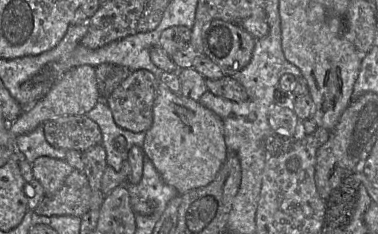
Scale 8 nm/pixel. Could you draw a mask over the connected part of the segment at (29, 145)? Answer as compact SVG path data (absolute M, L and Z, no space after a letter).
M43 125L33 131L16 137L17 150L20 150L27 161L32 163L41 156L66 159L67 150L52 146L45 137Z

